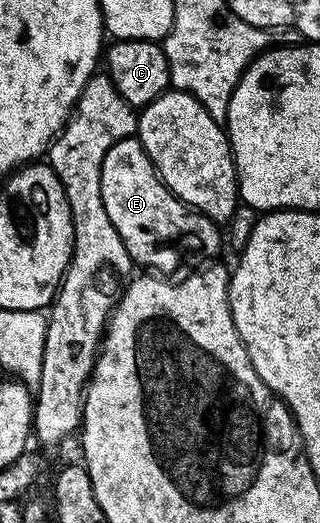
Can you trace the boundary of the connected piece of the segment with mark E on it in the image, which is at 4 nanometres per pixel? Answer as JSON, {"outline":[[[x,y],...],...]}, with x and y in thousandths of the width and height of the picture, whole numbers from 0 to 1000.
{"outline":[[[431,260],[394,262],[341,281],[328,312],[316,312],[316,380],[328,386],[328,405],[341,409],[341,419],[353,419],[353,434],[366,434],[425,509],[475,507],[484,512],[475,516],[534,526],[556,507],[581,503],[594,484],[609,484],[619,476],[628,489],[659,491],[647,495],[681,493],[672,489],[684,484],[688,432],[538,369],[531,358],[497,338],[484,314],[466,304]]]}

